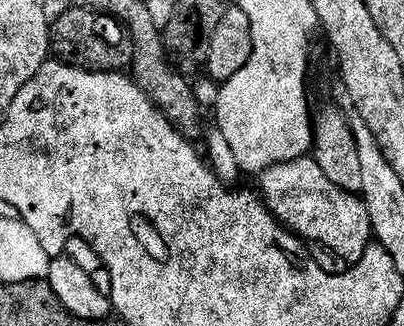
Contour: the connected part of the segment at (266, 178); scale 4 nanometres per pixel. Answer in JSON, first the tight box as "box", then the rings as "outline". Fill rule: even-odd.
{"box":[260,157,374,265],"outline":[[[313,157],[277,163],[261,172],[260,194],[266,208],[307,244],[319,243],[334,255],[339,255],[346,265],[361,264],[366,250],[372,246],[374,230],[366,200],[361,194],[346,192],[328,181]]]}

